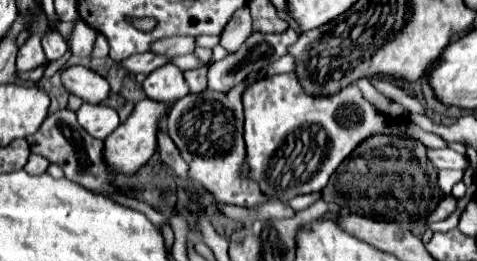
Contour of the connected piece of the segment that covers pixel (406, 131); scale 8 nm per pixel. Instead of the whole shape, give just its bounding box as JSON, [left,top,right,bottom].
[242,73,446,201]

